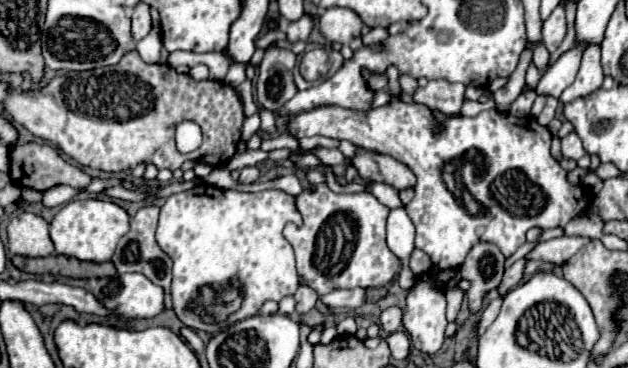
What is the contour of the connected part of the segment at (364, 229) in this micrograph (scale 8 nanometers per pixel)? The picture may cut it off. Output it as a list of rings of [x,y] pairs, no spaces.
[[[319,184],[317,190],[303,190],[295,200],[303,216],[303,226],[287,224],[283,234],[295,248],[297,270],[303,284],[311,286],[319,296],[335,288],[385,286],[401,270],[399,258],[385,242],[389,208],[373,194],[335,194],[327,184]]]

